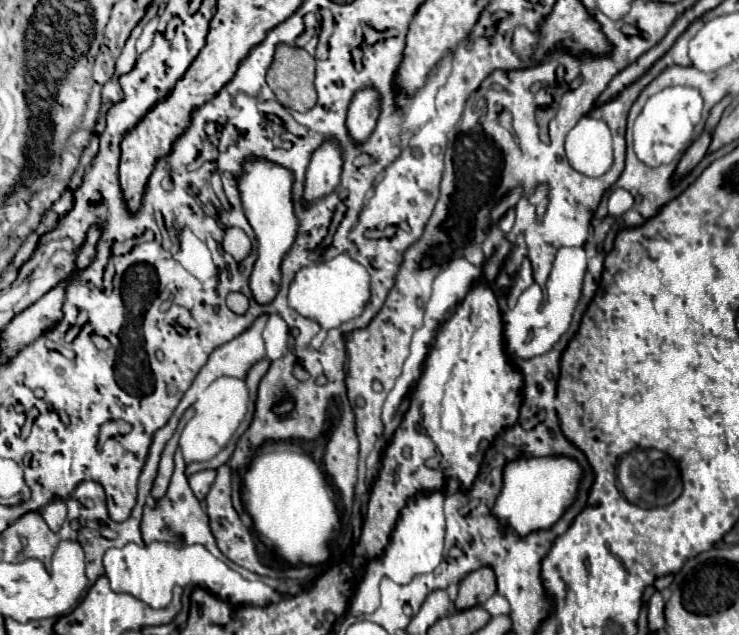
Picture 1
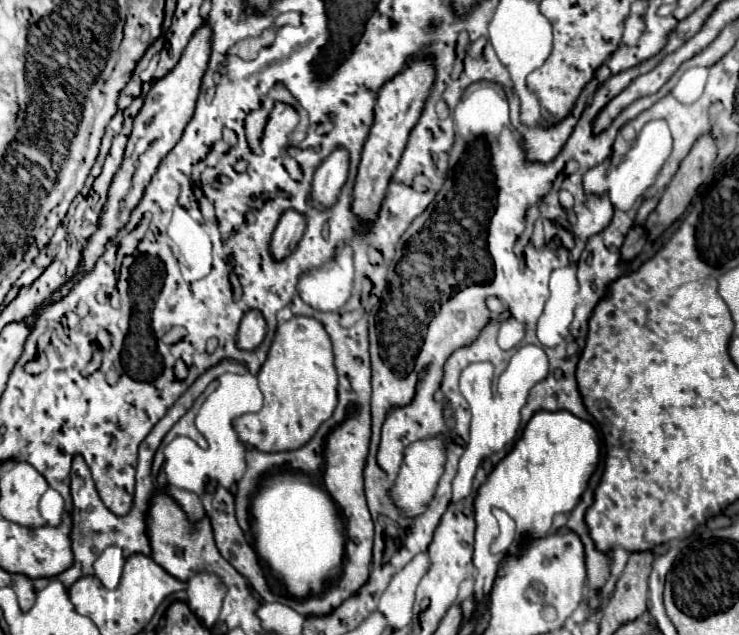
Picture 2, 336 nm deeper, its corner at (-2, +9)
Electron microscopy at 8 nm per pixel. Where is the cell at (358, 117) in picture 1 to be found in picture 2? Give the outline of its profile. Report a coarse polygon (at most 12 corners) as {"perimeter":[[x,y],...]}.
{"perimeter":[[337,147],[315,171],[311,199],[331,207],[349,171]]}

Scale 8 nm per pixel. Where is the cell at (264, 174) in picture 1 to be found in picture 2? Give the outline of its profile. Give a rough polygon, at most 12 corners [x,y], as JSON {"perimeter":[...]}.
{"perimeter":[[247,311],[239,325],[239,347],[255,349],[265,337],[265,319]]}

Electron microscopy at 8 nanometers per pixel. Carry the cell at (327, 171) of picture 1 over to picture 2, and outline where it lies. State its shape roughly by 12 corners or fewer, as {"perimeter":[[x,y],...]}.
{"perimeter":[[285,211],[271,239],[275,259],[295,251],[305,215]]}

